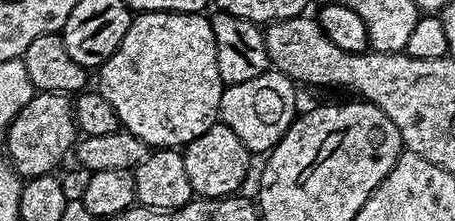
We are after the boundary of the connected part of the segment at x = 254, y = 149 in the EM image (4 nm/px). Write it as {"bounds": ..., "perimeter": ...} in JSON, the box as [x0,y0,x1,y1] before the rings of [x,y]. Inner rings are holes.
{"bounds":[218,71,299,154],"perimeter":[[[267,71],[264,75],[256,75],[256,79],[227,85],[220,95],[218,116],[221,124],[232,127],[240,143],[244,143],[244,147],[250,150],[251,154],[269,154],[299,112],[298,93],[294,89],[297,89],[295,82],[277,71]]]}

